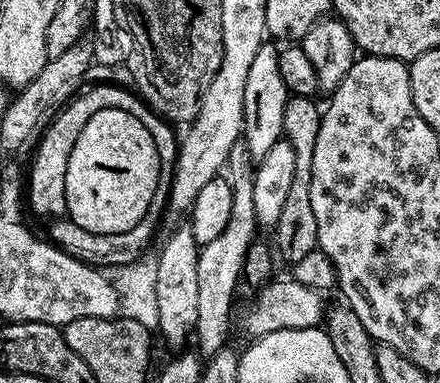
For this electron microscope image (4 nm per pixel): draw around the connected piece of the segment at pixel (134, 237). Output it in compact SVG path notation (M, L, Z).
M159 134L153 136L154 147L157 148L159 158L160 176L158 178L157 190L153 194L153 200L147 209L147 215L142 218L129 232L121 233L93 233L86 232L76 222L69 218L61 218L54 221L51 228L50 239L59 246L64 253L73 255L75 259L81 259L88 264L122 265L131 263L144 252L150 249L150 245L143 242L143 226L150 226L154 231L158 231L161 224L161 216L166 211L167 195L171 190L171 174L174 171L175 158L178 154L178 137L159 138Z

